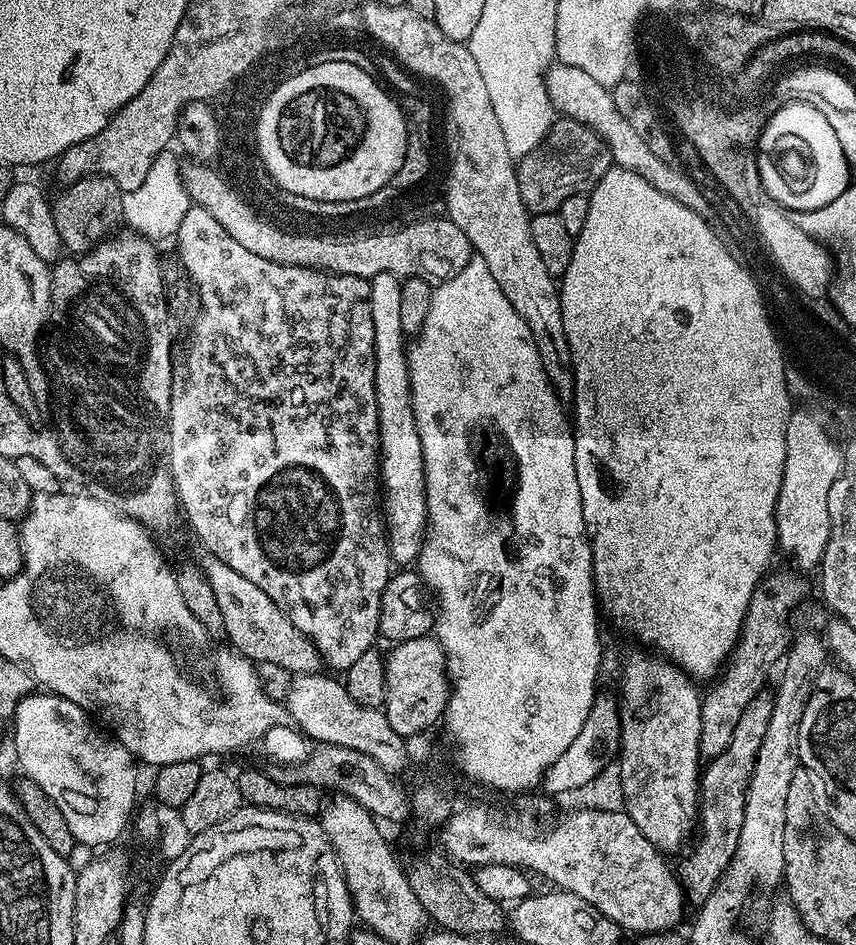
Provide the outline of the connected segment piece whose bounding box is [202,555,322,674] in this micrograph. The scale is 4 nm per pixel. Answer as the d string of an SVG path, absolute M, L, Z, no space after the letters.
M209 555L203 559L204 576L214 590L218 610L222 610L224 636L231 647L256 664L274 662L274 666L282 666L293 674L321 671L319 650L298 630L298 626L290 622L287 612L282 611L263 590L258 590L254 582L242 578L238 570L230 570L226 562Z

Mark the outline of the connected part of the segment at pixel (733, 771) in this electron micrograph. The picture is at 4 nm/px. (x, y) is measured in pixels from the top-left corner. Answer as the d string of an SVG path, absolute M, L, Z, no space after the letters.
M761 694L753 698L742 718L735 726L728 748L713 757L703 769L700 781L700 806L698 809L698 835L696 845L688 852L688 857L678 867L678 879L687 895L700 902L707 901L716 889L729 862L734 858L738 838L742 834L742 818L746 810L748 783L752 777L754 764L758 758L758 748L762 738L766 738L766 728L770 726L773 697Z

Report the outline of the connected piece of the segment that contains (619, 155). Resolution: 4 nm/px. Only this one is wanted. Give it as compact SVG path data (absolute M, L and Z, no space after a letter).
M559 62L553 63L546 73L548 81L548 97L552 99L553 109L561 117L569 120L577 120L590 130L594 130L606 142L606 146L612 155L613 165L617 168L625 168L638 178L646 178L654 190L662 190L666 198L674 198L674 202L682 202L682 206L690 206L698 215L708 218L713 215L711 202L704 197L703 190L699 183L683 167L671 168L669 161L665 157L654 154L650 146L646 146L645 140L635 132L634 126L622 118L618 106L614 106L614 98L611 91L602 89L590 74L585 74L583 70L578 70L574 66L568 66Z

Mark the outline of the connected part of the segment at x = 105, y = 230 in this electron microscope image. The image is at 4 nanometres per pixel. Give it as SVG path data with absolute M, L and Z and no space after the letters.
M93 174L82 177L76 184L67 185L63 191L64 193L57 200L51 201L51 205L52 213L56 215L61 245L67 251L68 248L72 251L69 253L86 253L96 247L100 241L107 240L121 227L124 219L122 206L124 193L120 191L118 182L99 174Z

